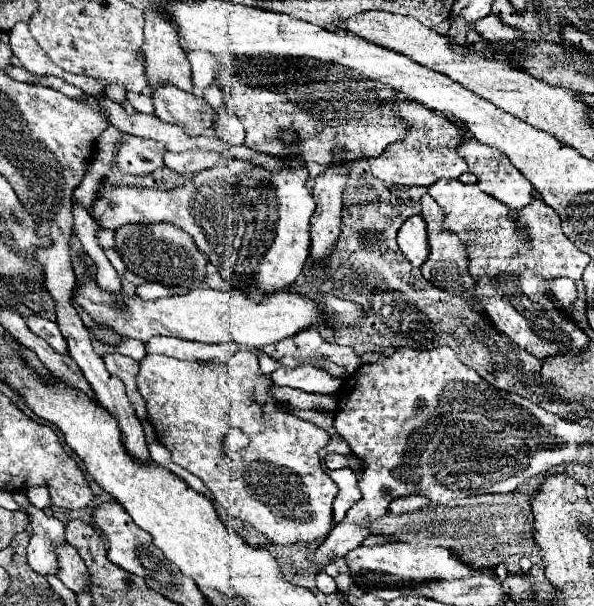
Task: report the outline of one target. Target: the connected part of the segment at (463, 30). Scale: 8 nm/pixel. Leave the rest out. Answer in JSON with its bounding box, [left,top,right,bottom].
[446,16,480,46]

